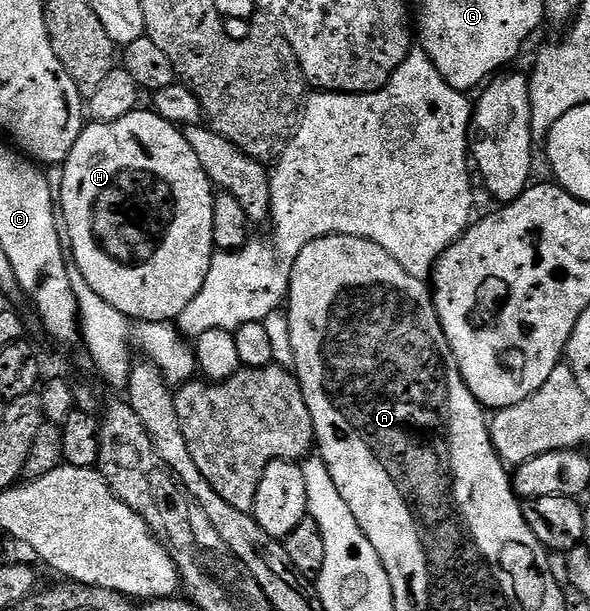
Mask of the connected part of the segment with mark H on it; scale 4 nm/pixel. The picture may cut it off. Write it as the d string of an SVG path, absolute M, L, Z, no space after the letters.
M136 110L116 122L99 124L90 122L85 125L76 138L76 146L66 156L65 164L61 165L62 192L60 188L60 220L64 225L64 236L68 241L68 252L72 257L73 267L82 275L82 284L92 286L108 306L120 310L131 321L148 324L165 324L177 321L178 316L200 294L200 286L204 286L204 278L208 278L208 266L212 262L216 251L212 238L212 206L216 189L211 184L208 174L204 174L204 166L200 166L200 158L196 158L196 150L188 146L185 131L177 124L170 124L160 118L153 110Z

